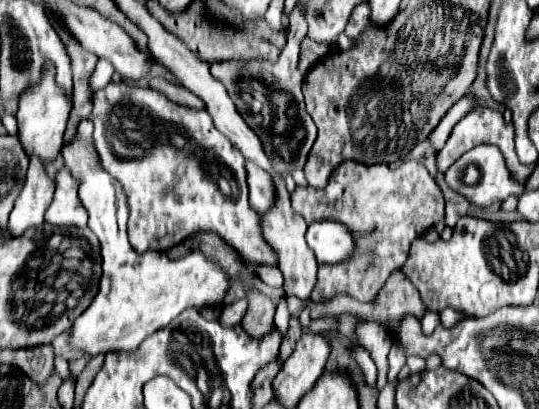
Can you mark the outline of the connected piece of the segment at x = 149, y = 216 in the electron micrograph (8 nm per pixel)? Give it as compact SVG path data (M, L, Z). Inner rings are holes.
M109 84L107 88L95 92L91 120L95 124L95 146L99 146L103 166L107 166L107 170L111 170L111 174L123 182L125 194L129 198L129 242L137 254L147 250L165 252L171 246L187 240L197 230L213 230L221 234L221 238L231 246L235 246L243 258L255 264L277 266L277 252L263 236L261 216L249 204L245 158L215 128L213 118L205 110L181 106L151 88ZM169 132L175 132L175 138L167 138Z

